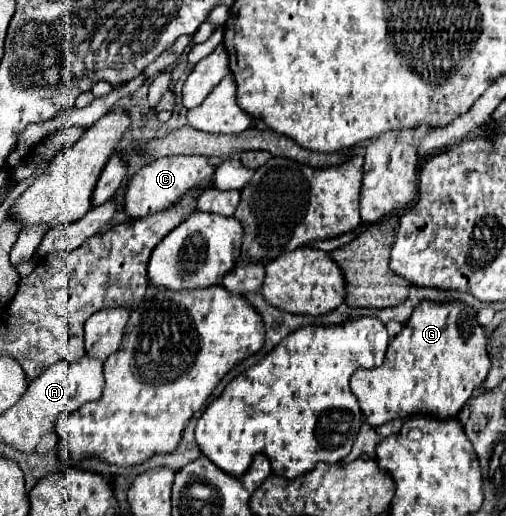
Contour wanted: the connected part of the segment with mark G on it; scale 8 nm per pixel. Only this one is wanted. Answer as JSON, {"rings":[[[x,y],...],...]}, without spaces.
{"rings":[[[422,301],[402,327],[402,331],[390,341],[386,359],[376,369],[356,369],[350,377],[350,389],[358,397],[360,409],[366,415],[366,421],[374,427],[380,427],[386,421],[396,417],[410,417],[416,413],[430,413],[436,417],[456,417],[458,411],[470,399],[470,393],[476,385],[484,383],[490,369],[490,357],[486,351],[486,333],[476,319],[476,311],[462,301]]]}

